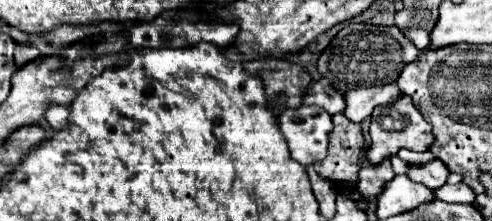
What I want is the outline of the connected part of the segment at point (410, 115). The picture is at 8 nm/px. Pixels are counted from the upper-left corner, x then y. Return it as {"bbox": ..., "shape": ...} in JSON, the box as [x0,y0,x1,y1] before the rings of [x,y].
{"bbox":[365,96,433,164],"shape":[[[401,96],[399,100],[391,102],[387,106],[375,108],[375,112],[371,114],[369,134],[371,134],[371,144],[369,144],[369,148],[365,148],[365,156],[371,164],[377,164],[387,156],[397,154],[399,148],[407,148],[407,150],[413,150],[413,152],[425,152],[433,142],[431,124],[413,106],[409,96]]]}

